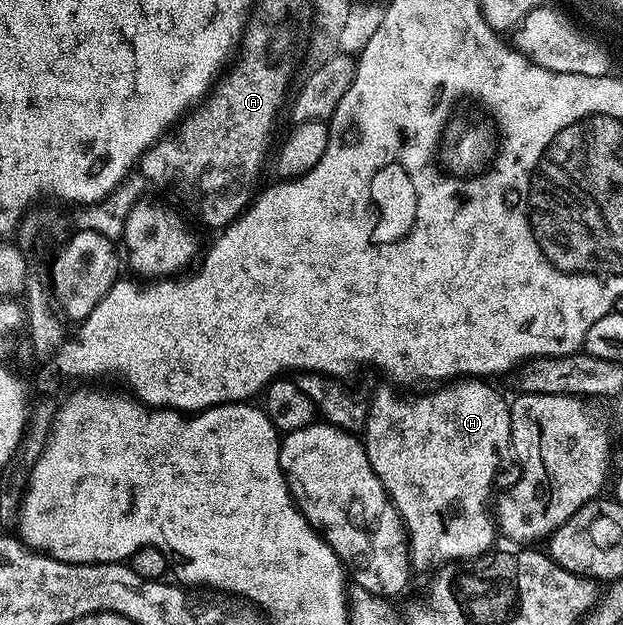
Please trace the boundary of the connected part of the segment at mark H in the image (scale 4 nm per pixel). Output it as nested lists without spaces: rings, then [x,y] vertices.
[[[456,380],[433,390],[433,394],[420,394],[417,398],[399,398],[388,390],[378,391],[376,399],[368,402],[368,419],[362,431],[370,468],[374,468],[404,523],[413,571],[432,572],[441,566],[463,564],[493,549],[498,527],[490,509],[492,485],[500,466],[500,450],[507,451],[512,441],[509,403],[492,384],[484,380]]]

